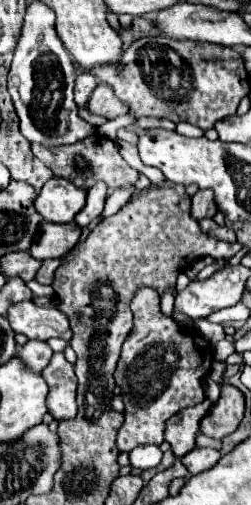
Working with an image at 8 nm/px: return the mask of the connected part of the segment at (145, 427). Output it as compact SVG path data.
M140 289L134 299L132 299L132 313L134 313L134 327L132 327L132 335L126 337L124 345L122 345L122 355L118 361L118 367L114 371L114 379L116 385L122 389L124 393L124 423L118 429L118 437L116 437L116 445L118 451L132 451L138 445L144 443L154 443L160 445L164 441L164 423L168 417L172 417L174 413L178 413L184 407L196 405L200 401L204 401L204 389L202 389L202 379L210 373L210 365L212 365L212 345L200 337L200 345L196 339L196 333L192 331L180 331L178 325L174 323L174 319L164 317L160 313L160 297L158 293L154 293L152 289Z

